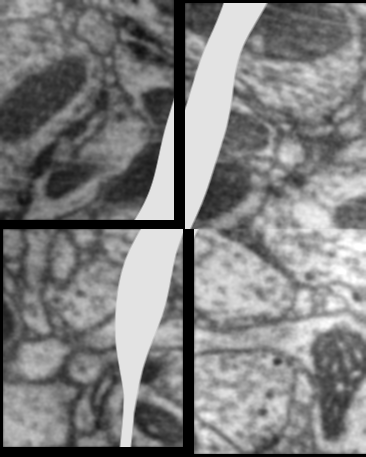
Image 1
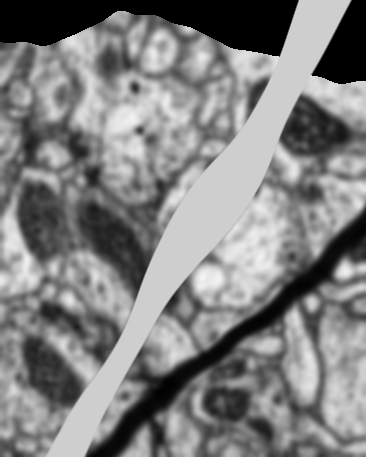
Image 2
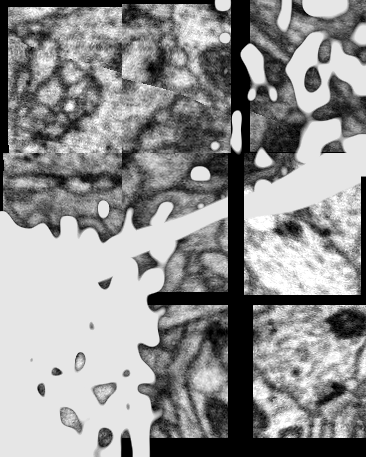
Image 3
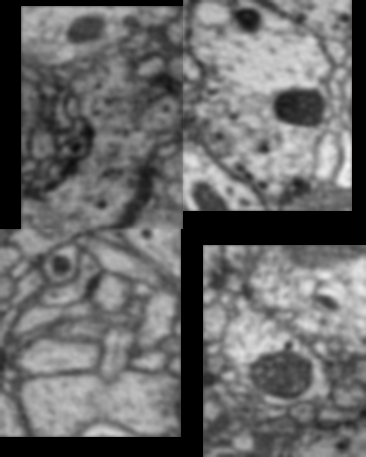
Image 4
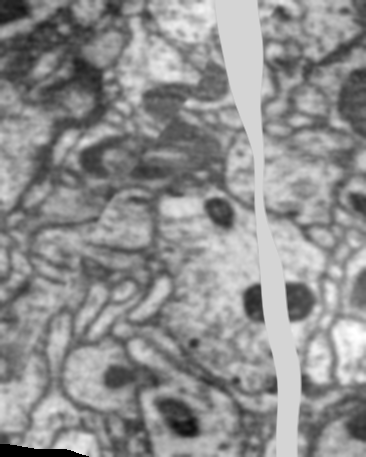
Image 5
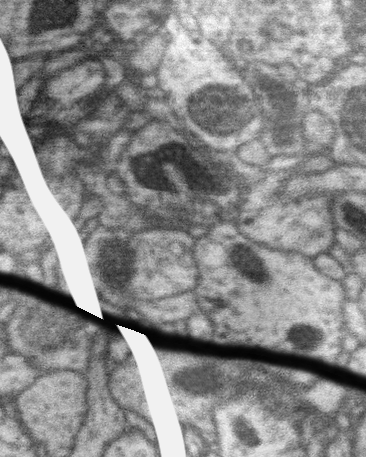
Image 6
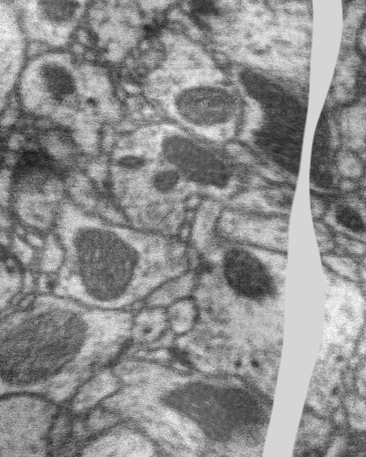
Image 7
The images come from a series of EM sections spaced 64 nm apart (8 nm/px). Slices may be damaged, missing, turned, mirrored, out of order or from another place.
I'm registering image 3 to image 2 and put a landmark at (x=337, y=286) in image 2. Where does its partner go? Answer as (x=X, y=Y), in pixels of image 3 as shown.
(x=182, y=370)

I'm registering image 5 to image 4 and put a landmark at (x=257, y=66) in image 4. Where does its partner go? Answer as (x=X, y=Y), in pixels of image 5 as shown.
(x=228, y=257)

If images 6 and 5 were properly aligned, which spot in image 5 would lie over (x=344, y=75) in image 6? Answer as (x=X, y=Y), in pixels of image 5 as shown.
(x=346, y=57)

